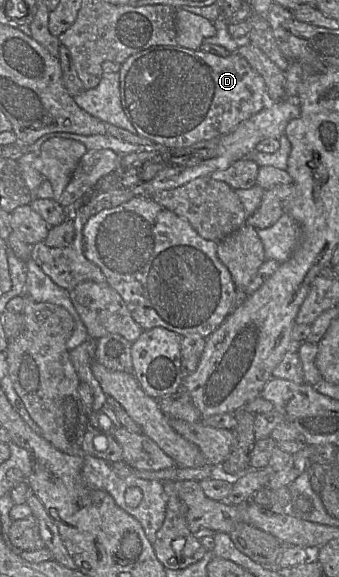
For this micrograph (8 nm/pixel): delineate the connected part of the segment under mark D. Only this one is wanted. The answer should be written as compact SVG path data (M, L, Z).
M156 45L129 56L118 73L120 100L128 120L139 135L167 148L184 148L228 134L269 103L263 77L237 53L221 57L179 45Z

